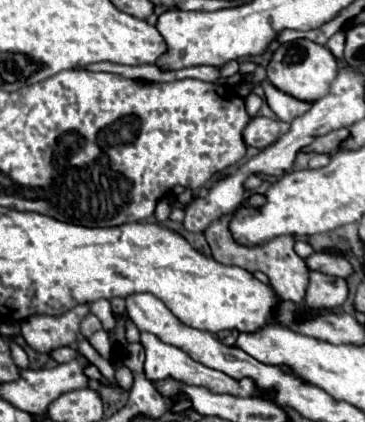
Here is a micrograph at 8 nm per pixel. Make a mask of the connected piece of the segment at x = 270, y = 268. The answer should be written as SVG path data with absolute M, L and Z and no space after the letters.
M233 214L221 216L217 222L213 222L205 230L205 238L207 238L207 244L211 246L213 258L217 262L221 262L221 264L239 266L243 270L249 270L251 274L253 272L263 272L263 274L267 274L273 290L277 292L277 296L281 300L287 300L287 302L303 302L305 290L307 290L307 284L309 284L309 268L305 266L305 260L299 258L295 254L295 250L293 250L295 238L291 234L285 234L285 236L271 238L271 240L263 242L263 244L257 244L257 246L245 246L245 244L235 242L235 238L233 238L233 234L229 230L231 218L233 218Z

